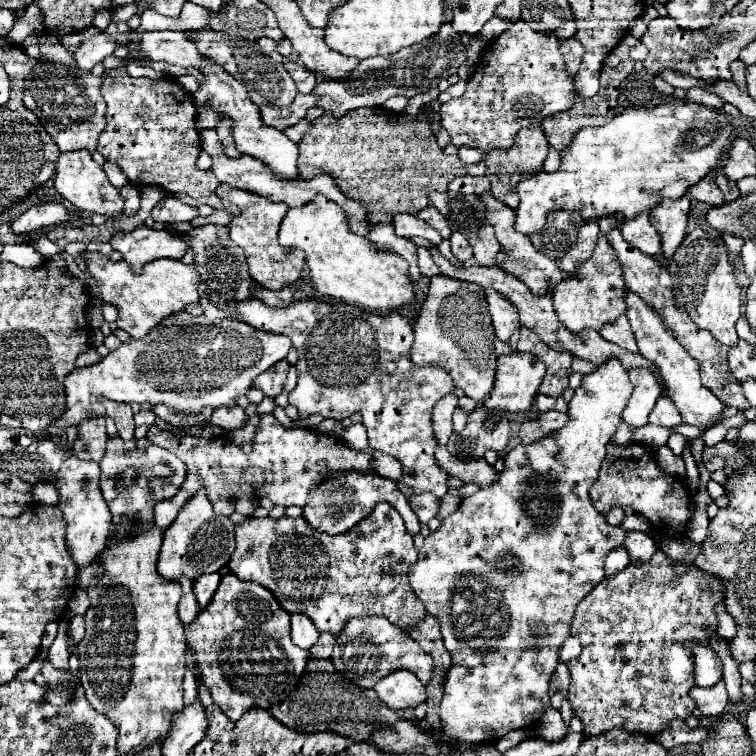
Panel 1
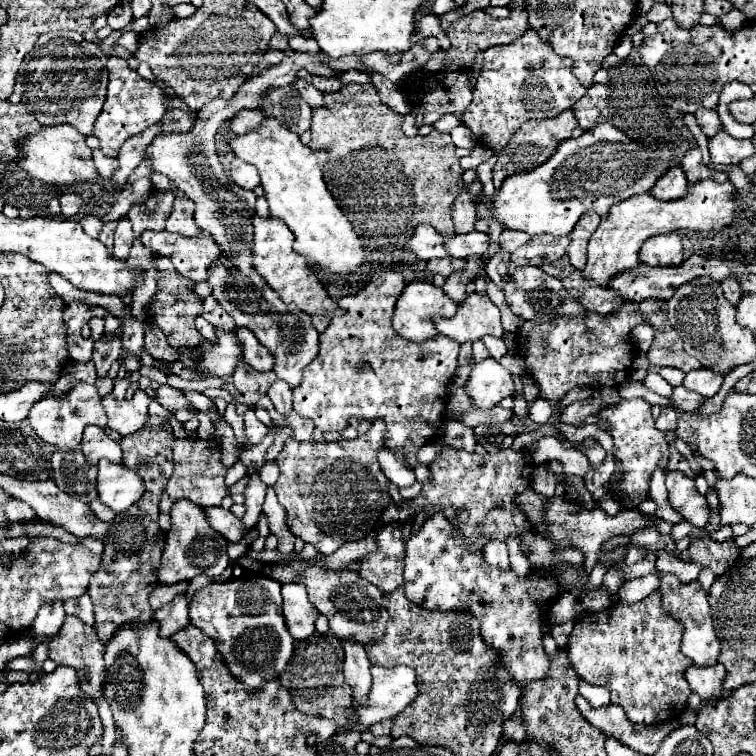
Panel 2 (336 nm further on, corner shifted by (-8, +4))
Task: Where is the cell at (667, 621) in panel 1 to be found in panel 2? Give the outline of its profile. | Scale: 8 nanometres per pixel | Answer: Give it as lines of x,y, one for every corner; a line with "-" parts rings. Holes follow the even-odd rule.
652,592
652,596
632,606
614,604
612,608
606,608
602,612
584,612
576,620
574,630
568,638
568,652
570,662
582,680
608,688
612,694
612,704
622,706
632,724
652,726
676,720
686,708
686,698
692,694
684,678
684,672
694,662
680,652
680,640
682,640
680,622
662,612
660,594

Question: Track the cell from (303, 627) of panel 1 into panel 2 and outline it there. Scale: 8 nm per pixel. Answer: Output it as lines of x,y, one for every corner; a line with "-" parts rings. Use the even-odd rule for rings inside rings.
304,584
282,586
282,614
294,640
304,640
314,632
314,620
318,610
310,604

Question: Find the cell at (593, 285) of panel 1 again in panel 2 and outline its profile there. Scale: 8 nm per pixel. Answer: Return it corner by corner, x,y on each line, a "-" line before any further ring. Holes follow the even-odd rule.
702,180
688,184
686,196
672,202
660,202
652,198
650,192
622,200
610,208
608,216
602,218
598,230
592,234
588,242
588,264
582,270
582,276
600,286
608,286
608,278
612,278
612,274
620,274
620,270
628,270
640,262
638,250
650,236
687,228
694,232
708,232
730,226
736,220
734,194
736,188
732,182
718,184
714,180

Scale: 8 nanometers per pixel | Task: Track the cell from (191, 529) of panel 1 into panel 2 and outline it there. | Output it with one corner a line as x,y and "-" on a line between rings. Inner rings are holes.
188,500
176,502
172,508
172,528
166,534
166,546
162,552
162,566
158,570
158,580
160,584
178,584
182,580
192,580
198,574
208,574
208,576
220,576
230,560
226,554
226,538
216,534
208,520
204,518
204,510

